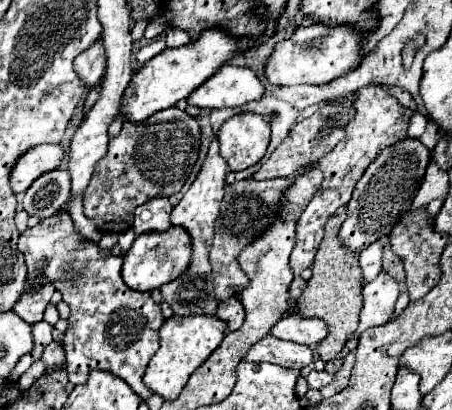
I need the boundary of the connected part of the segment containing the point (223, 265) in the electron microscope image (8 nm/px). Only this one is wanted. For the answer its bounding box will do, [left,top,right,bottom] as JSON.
[209,176,295,300]

